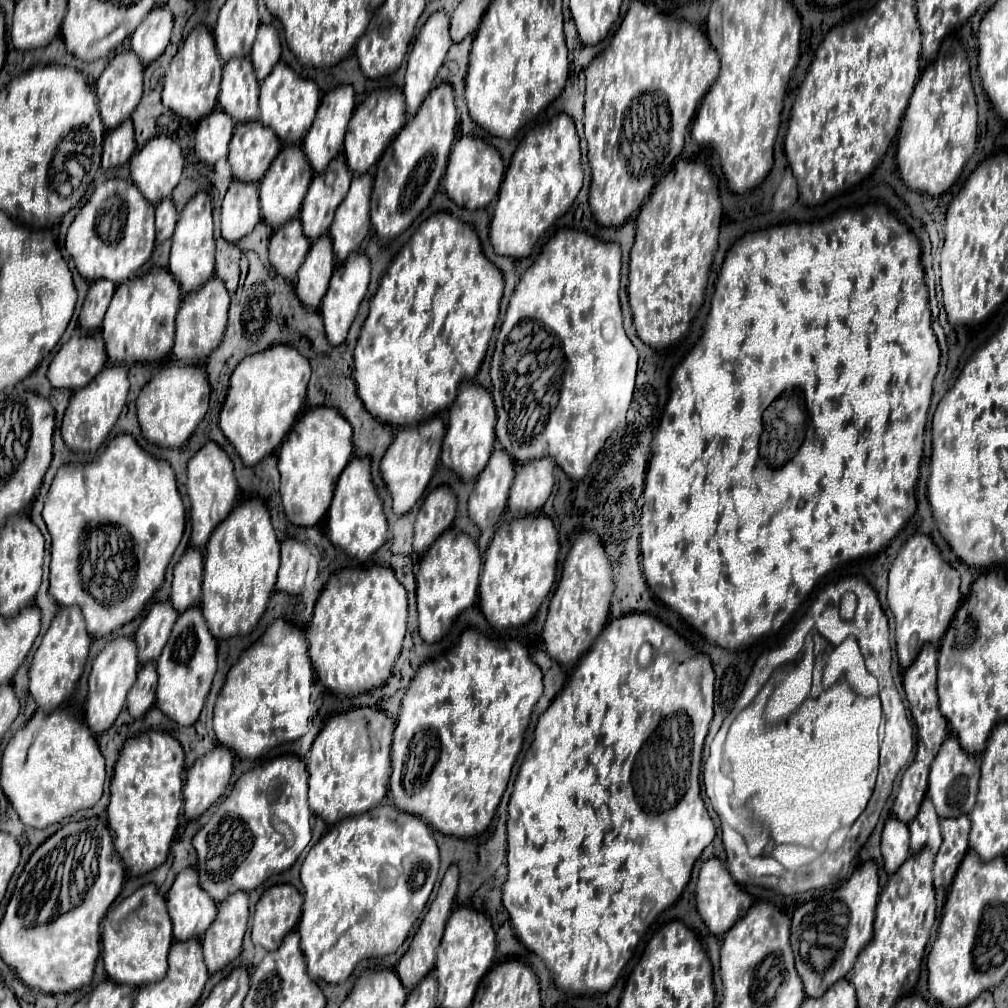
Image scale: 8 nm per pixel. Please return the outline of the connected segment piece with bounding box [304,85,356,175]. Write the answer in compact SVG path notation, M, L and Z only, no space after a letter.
M342 85L324 95L324 99L318 107L318 117L314 119L314 125L310 127L310 133L306 133L306 137L304 137L304 155L316 175L324 173L328 163L342 153L342 137L346 133L346 125L354 113L354 107L356 107L354 89L350 85Z

